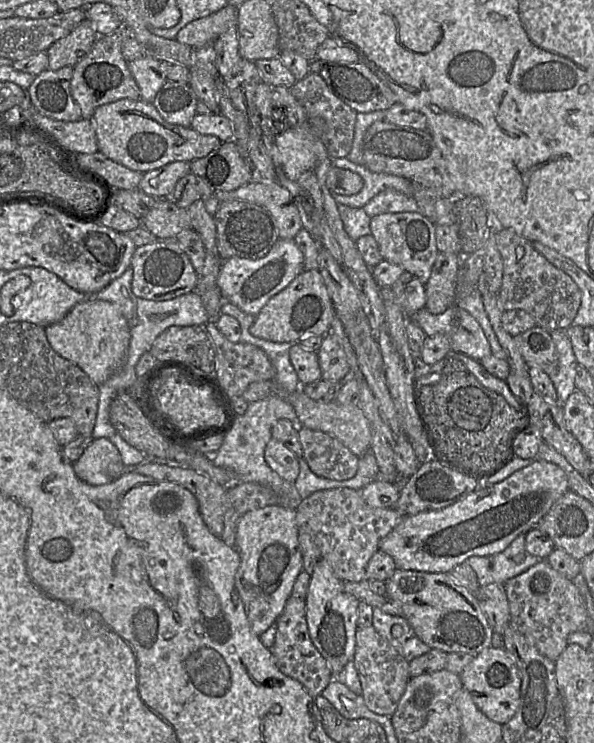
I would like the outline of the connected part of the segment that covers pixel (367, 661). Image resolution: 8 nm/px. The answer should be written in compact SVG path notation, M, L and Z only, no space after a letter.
M373 626L358 627L353 663L362 686L361 696L372 712L391 717L405 692L409 681L409 663L389 642L380 636Z

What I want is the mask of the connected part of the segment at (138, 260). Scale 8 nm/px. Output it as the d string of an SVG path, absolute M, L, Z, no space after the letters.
M176 240L158 241L137 247L131 258L130 267L133 271L131 289L139 298L162 301L195 291L196 272Z

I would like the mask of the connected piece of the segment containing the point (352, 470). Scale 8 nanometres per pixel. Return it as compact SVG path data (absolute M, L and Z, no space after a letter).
M299 427L298 436L302 458L317 476L342 481L357 473L360 458L335 437L305 427Z

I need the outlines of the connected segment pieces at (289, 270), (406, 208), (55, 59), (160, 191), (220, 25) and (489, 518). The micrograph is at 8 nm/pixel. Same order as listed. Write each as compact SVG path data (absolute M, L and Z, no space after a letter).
M279 239L262 258L231 257L222 262L217 286L224 301L256 316L274 295L286 288L302 271L304 255L293 240Z
M393 189L380 192L362 209L370 218L386 213L419 213L419 207L412 197L403 195Z
M83 20L67 36L54 42L46 51L48 69L59 70L63 67L74 67L91 50L99 37L94 25Z
M175 161L143 173L138 189L157 199L172 194L177 182L190 172L190 163Z
M227 5L215 14L199 18L185 25L176 41L193 48L202 48L214 42L222 33L237 24L236 6Z
M536 458L505 480L479 487L452 505L405 516L381 540L379 549L393 558L398 569L449 573L470 557L502 552L517 536L537 527L541 518L568 490L564 470Z

